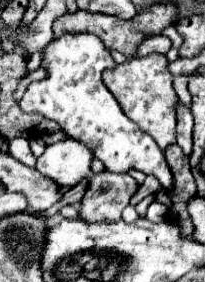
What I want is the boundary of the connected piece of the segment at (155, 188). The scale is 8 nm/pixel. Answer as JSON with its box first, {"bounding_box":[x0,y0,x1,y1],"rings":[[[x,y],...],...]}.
{"bounding_box":[131,174,161,206],"rings":[[[149,174],[149,176],[145,178],[145,182],[139,186],[135,198],[131,198],[131,204],[135,206],[135,204],[141,202],[145,196],[149,196],[149,194],[153,194],[153,192],[159,192],[159,190],[161,190],[161,184],[157,182],[157,178],[153,178],[153,176]]]}

